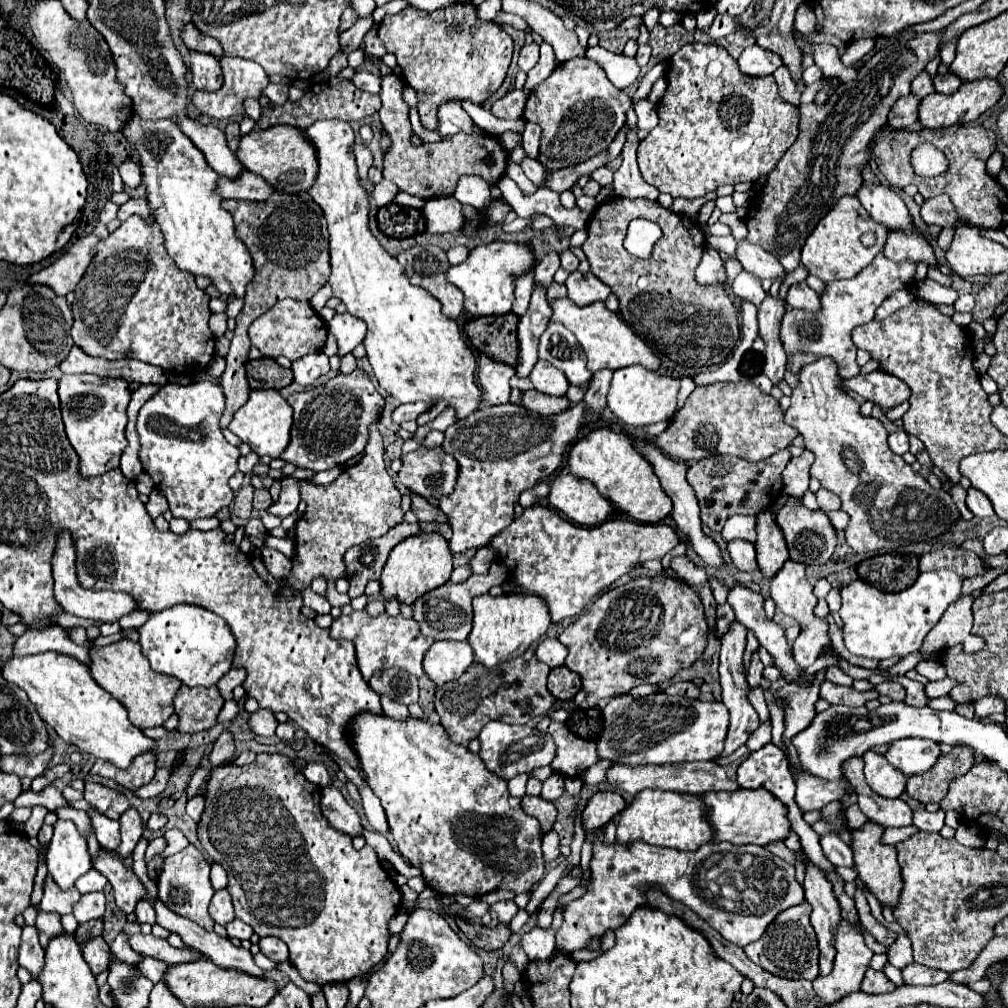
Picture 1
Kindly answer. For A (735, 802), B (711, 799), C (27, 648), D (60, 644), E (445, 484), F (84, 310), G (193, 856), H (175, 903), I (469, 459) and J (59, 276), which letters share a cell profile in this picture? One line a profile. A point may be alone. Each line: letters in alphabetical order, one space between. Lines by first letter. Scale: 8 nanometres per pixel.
A B
C D
E
F
G H
I
J

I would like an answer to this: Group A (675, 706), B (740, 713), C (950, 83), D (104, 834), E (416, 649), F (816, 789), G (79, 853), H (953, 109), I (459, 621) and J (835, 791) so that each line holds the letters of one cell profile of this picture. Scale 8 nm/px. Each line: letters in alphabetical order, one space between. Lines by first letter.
A
B
C
D
E
F J
G
H
I

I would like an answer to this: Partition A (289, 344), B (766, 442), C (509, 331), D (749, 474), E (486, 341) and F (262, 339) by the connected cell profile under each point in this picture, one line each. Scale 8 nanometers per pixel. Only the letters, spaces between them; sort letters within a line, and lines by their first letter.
A F
B
C E
D

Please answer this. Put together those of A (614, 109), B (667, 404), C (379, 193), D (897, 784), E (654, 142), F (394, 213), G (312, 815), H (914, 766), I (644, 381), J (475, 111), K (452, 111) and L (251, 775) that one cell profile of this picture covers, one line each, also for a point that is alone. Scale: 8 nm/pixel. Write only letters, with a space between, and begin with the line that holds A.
A
B I
C
D
E
F
G L
H
J
K

